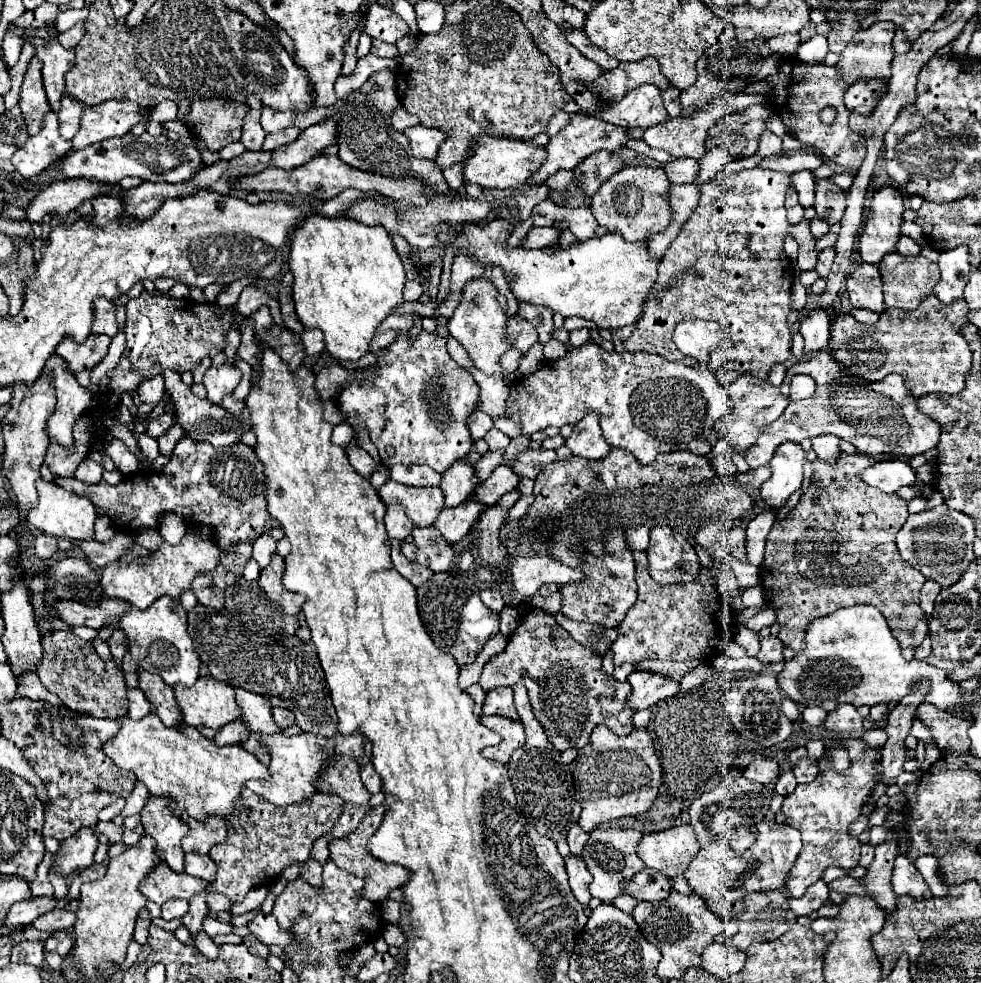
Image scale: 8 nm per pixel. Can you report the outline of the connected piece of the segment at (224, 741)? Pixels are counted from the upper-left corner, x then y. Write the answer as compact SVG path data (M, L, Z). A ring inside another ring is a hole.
M239 718L235 722L229 722L221 728L221 732L215 736L215 744L227 746L227 744L243 744L249 738L249 730L245 722Z

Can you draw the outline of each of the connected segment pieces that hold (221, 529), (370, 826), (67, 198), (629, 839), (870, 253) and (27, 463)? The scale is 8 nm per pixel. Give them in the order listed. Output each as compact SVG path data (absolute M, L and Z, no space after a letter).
M183 436L171 456L171 462L163 468L163 472L151 472L151 474L135 474L135 480L121 480L117 486L107 484L101 480L99 484L85 484L77 478L53 478L53 482L65 490L71 490L75 494L91 498L95 504L97 512L103 512L107 518L111 518L113 524L119 526L119 530L139 530L139 528L155 528L159 526L161 516L173 512L183 516L191 526L215 526L217 532L217 546L221 550L221 564L217 566L217 572L213 576L207 576L207 582L193 582L193 592L199 600L199 604L221 610L223 606L223 592L229 584L235 584L243 576L243 566L251 558L251 542L249 538L253 536L255 530L267 530L273 528L273 516L267 512L267 500L263 496L263 484L265 484L265 474L261 464L257 464L257 456L251 446L245 444L231 444L223 448L215 448L209 442L195 442L189 436Z
M385 804L381 806L375 806L371 808L371 812L363 818L363 822L357 826L357 830L349 832L345 838L337 838L337 840L331 840L329 842L329 852L331 852L331 858L333 862L339 866L339 868L345 868L347 872L355 874L355 876L361 876L365 878L365 898L373 900L373 902L383 902L391 890L395 888L401 888L401 884L405 884L409 878L411 878L411 870L399 866L399 864L385 864L381 860L377 860L375 856L369 856L369 850L367 850L367 842L369 838L373 836L373 832L379 828L383 816L385 816Z
M65 180L53 182L45 190L41 190L25 208L27 222L41 222L49 212L57 216L67 216L75 210L83 200L95 198L97 194L105 194L111 186L97 184L93 180Z
M595 828L591 832L591 838L587 840L581 856L585 858L587 868L593 874L593 882L589 886L589 892L593 898L599 898L601 902L613 902L617 896L623 896L621 882L631 880L637 872L645 868L645 864L639 860L635 852L641 842L641 836L643 834L637 830L615 830L615 828L607 828L607 830Z
M885 186L871 198L865 228L859 236L859 254L867 264L879 264L889 252L895 252L903 224L903 196L897 188Z
M43 370L33 386L15 384L13 404L17 406L17 414L7 414L1 422L3 440L5 440L3 472L5 472L5 478L9 480L9 484L13 488L13 494L17 496L19 510L25 512L37 504L35 482L41 478L39 468L41 468L41 462L43 462L47 446L49 446L49 440L45 440L45 420L53 414L53 408L55 408L53 374L49 370Z

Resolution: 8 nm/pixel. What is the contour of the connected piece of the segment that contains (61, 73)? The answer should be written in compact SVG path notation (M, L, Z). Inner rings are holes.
M9 24L7 28L11 34L19 36L25 44L35 46L35 58L43 62L43 84L47 90L47 100L53 108L53 112L59 112L61 108L61 96L65 94L65 74L75 64L75 50L67 50L59 44L57 36L51 40L29 36L25 28L19 28L17 24Z

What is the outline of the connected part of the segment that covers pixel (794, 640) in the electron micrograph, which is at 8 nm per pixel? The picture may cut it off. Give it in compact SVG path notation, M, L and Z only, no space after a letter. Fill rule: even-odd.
M843 453L841 466L837 470L827 468L821 460L813 462L813 478L821 484L821 488L809 488L799 504L789 512L789 516L777 524L773 524L767 534L765 560L761 564L761 586L765 592L765 600L773 606L777 614L777 624L781 626L781 640L797 654L805 650L803 632L815 618L823 618L839 610L841 606L857 606L869 604L885 614L885 620L897 640L903 646L903 656L913 658L917 646L927 638L927 616L919 606L919 592L925 584L925 576L903 562L901 554L895 546L895 534L901 530L907 512L907 500L899 494L885 494L877 488L863 482L861 473L864 469L875 465L877 461L869 456L849 456Z

